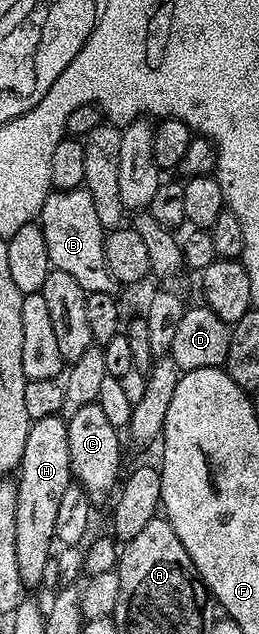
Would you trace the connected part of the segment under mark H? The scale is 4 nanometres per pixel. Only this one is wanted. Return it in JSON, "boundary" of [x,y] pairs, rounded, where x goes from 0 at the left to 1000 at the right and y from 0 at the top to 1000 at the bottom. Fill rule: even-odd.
{"boundary":[[[178,658],[174,661],[143,661],[139,664],[120,666],[120,678],[112,686],[97,692],[97,711],[81,718],[81,730],[66,741],[66,763],[73,774],[66,778],[66,901],[81,901],[81,913],[89,915],[93,924],[131,926],[158,924],[162,907],[170,905],[170,890],[205,877],[205,864],[216,858],[212,852],[212,833],[220,831],[220,804],[243,779],[251,776],[251,768],[266,768],[282,763],[282,754],[274,751],[274,726],[266,724],[266,680],[259,678],[259,667],[243,658]]]}

